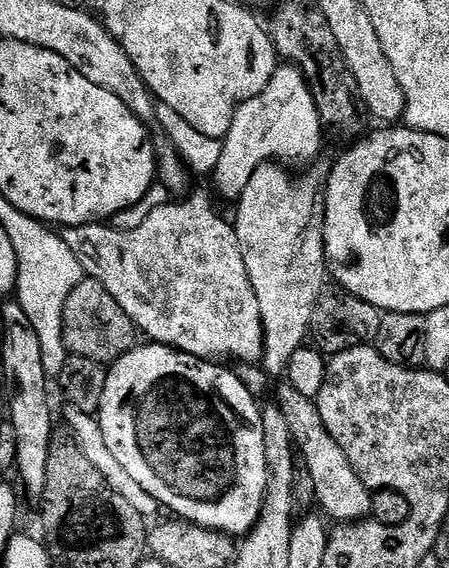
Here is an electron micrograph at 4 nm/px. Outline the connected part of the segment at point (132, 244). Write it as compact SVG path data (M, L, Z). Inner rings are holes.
M194 190L188 197L182 198L180 201L171 202L175 203L165 203L162 205L162 207L157 207L154 209L154 211L147 212L145 215L145 220L143 220L138 227L131 228L130 231L120 231L120 229L117 227L109 227L113 225L106 225L104 222L98 221L96 223L85 223L82 225L82 227L64 228L64 230L60 232L60 237L67 245L67 249L71 249L71 253L75 253L75 257L79 261L82 272L84 272L88 278L99 281L103 285L103 289L107 289L107 293L111 293L111 297L115 297L115 301L119 301L119 306L123 308L123 313L127 313L127 317L131 317L131 321L137 326L138 332L140 332L140 334L144 336L146 340L154 343L162 343L164 347L173 347L176 351L182 351L188 355L193 355L196 357L196 359L203 359L206 361L229 361L225 359L238 359L236 362L241 365L260 364L261 358L263 357L263 349L265 348L263 345L263 337L265 336L263 333L263 317L259 315L259 300L255 297L255 289L251 287L251 277L247 277L247 265L243 265L243 253L239 249L239 237L237 236L236 226L234 226L230 220L228 223L223 216L217 215L217 211L215 208L213 208L213 203L211 200L209 200L209 195L205 191L196 192L196 190Z

